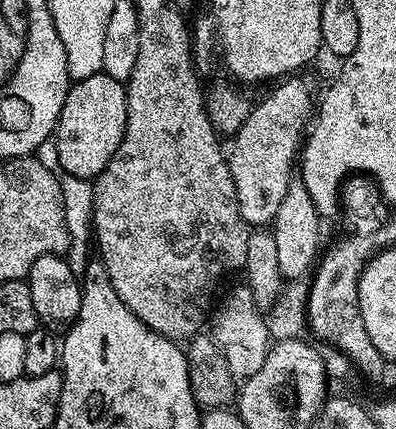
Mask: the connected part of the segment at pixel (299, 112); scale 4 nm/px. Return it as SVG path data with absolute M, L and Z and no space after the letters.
M286 77L271 86L271 91L251 106L240 129L233 132L230 147L228 143L228 162L240 217L254 229L273 224L280 201L284 201L284 193L288 193L308 124L316 111L316 97L314 99L309 81L298 78L302 77Z

